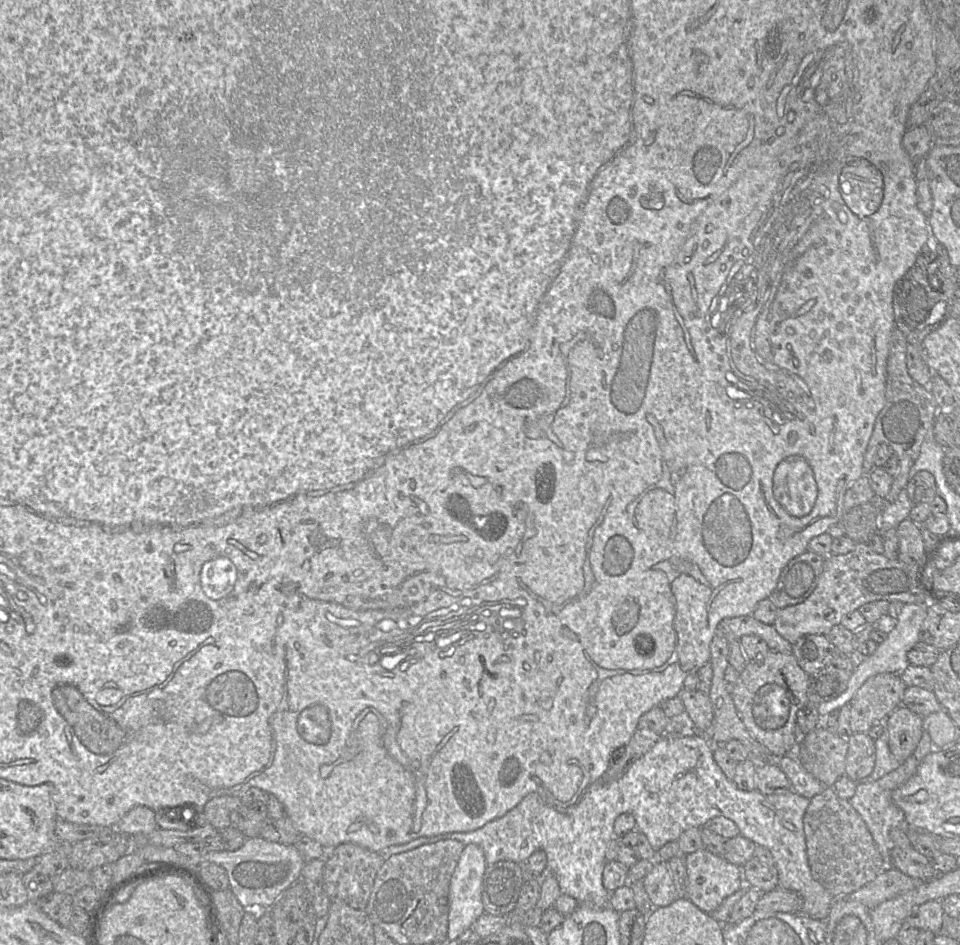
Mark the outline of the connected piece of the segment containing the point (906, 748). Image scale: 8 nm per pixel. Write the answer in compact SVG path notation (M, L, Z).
M903 705L885 719L889 750L900 763L916 750L923 732L923 719Z

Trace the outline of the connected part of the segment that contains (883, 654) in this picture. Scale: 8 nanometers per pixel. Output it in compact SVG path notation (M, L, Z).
M922 604L903 605L895 627L888 633L887 638L882 643L878 644L874 653L854 669L846 690L836 699L824 702L817 707L819 713L818 727L820 727L820 719L831 711L836 709L840 710L844 705L850 703L856 691L868 678L880 673L893 673L899 675L909 665L907 654L913 646L920 641L920 630L925 617L926 606Z

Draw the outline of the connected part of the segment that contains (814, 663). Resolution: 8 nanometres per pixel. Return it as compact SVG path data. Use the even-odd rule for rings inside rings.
M813 634L793 643L792 654L801 669L811 675L828 665L839 652L824 634Z

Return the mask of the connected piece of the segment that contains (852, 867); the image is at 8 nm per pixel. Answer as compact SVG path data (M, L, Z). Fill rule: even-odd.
M832 787L824 789L820 794L810 799L803 823L808 862L812 876L834 898L847 897L873 881L888 867L859 813L852 807L849 800L840 798Z

